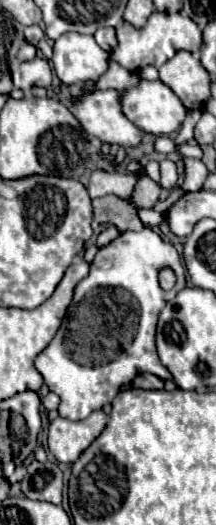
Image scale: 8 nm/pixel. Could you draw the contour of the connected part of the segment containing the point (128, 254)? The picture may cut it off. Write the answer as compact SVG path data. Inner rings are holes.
M149 227L139 233L127 231L97 251L89 275L75 287L73 303L67 309L67 333L55 335L35 359L35 369L43 375L45 385L61 399L61 417L71 421L89 417L95 409L111 403L119 389L131 385L139 373L171 379L155 351L155 327L159 311L183 287L185 269L175 247ZM165 267L177 275L171 291L163 291L159 285L159 271ZM113 341L119 343L121 353L115 361L109 361L109 343Z

